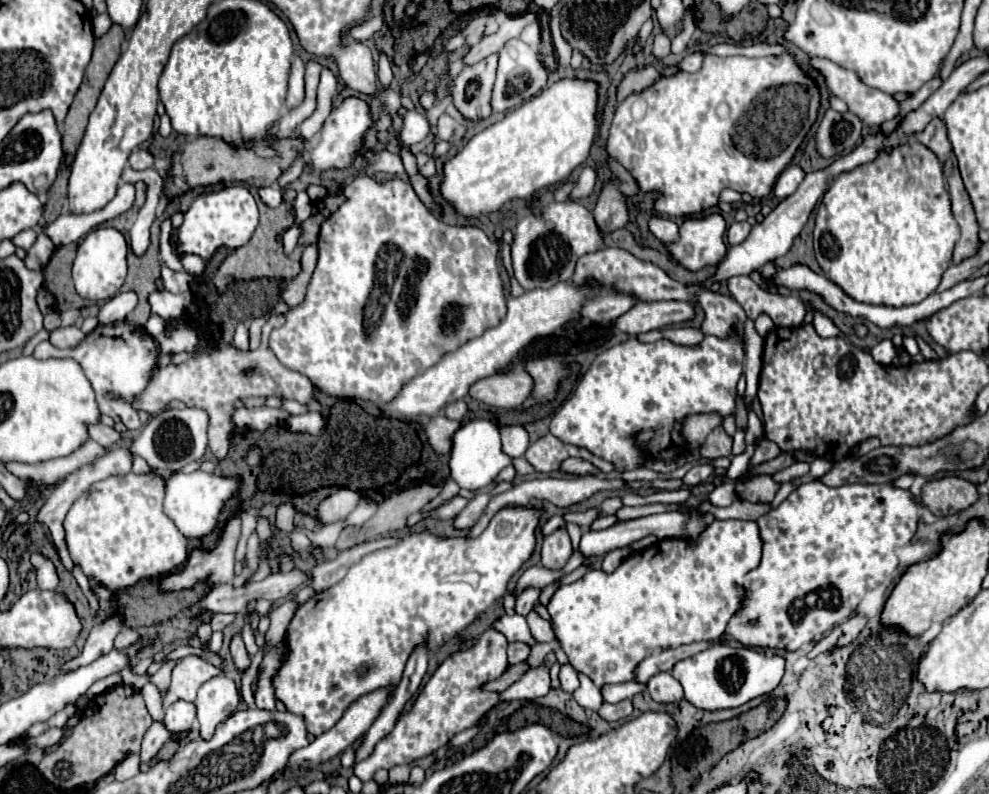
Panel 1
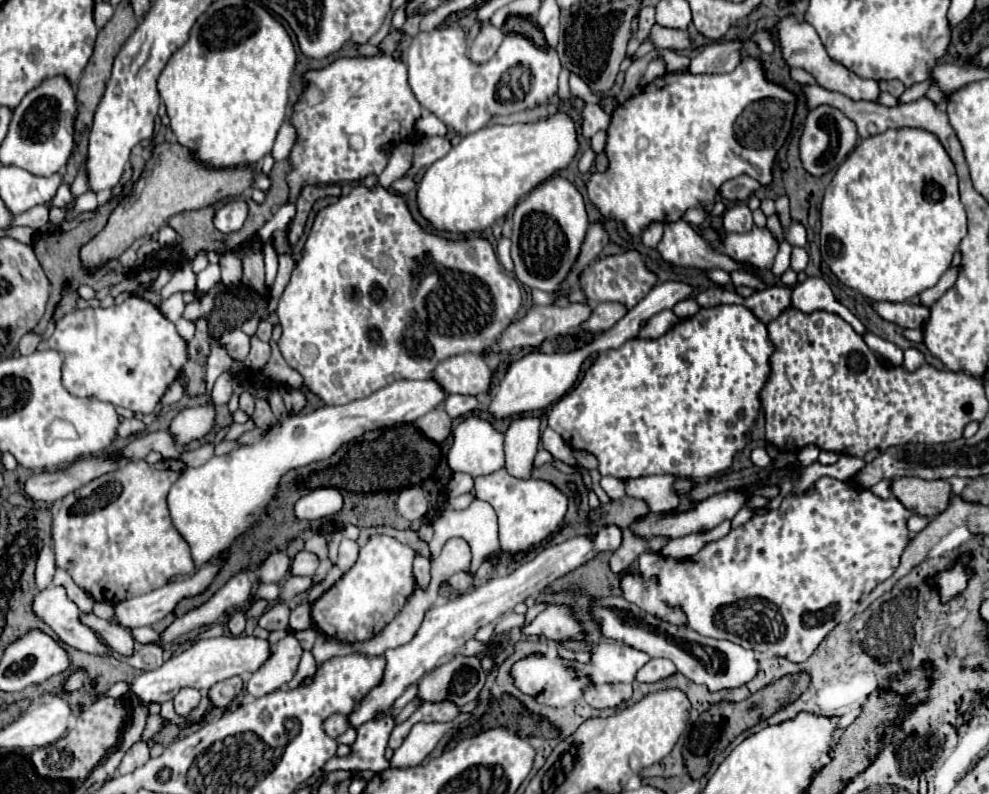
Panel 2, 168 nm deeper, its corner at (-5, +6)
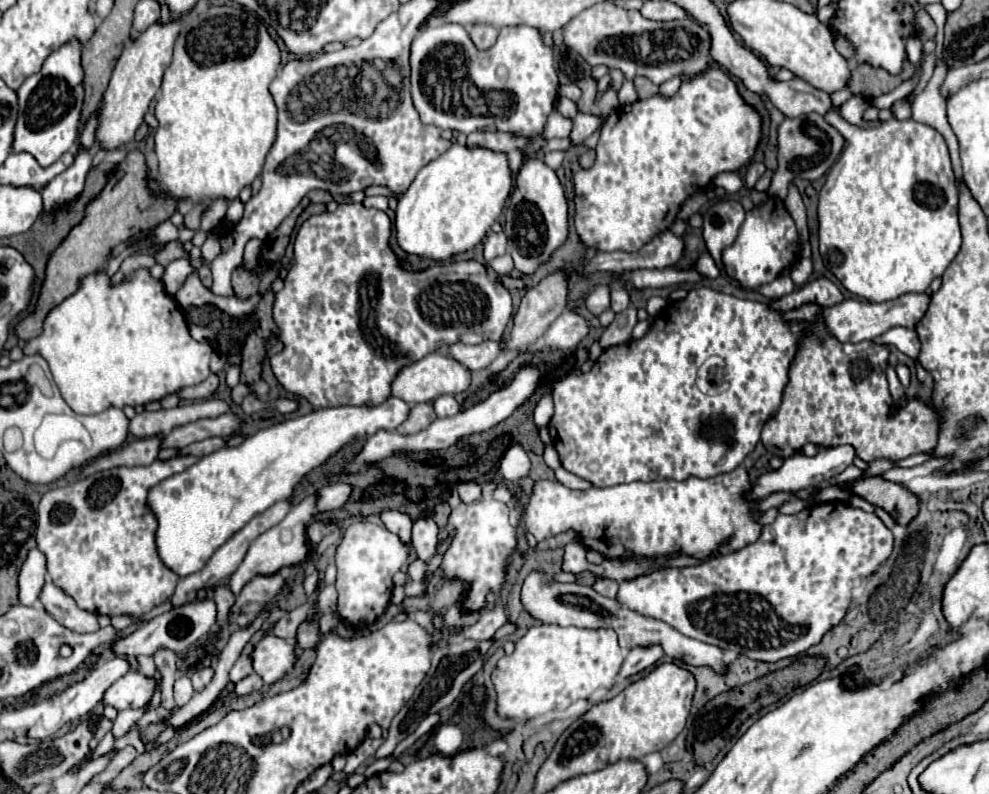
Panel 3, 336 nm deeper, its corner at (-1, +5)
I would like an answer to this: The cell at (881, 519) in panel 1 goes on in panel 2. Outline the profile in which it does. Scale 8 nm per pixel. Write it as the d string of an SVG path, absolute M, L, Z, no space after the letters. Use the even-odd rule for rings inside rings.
M821 477L801 495L783 497L779 509L755 515L693 557L673 559L661 553L643 553L639 557L639 571L645 577L657 577L661 599L681 607L693 631L713 639L727 639L753 651L773 651L799 663L851 611L853 603L895 573L909 545L907 519L911 515L897 497L883 501L871 489L849 487L833 477Z

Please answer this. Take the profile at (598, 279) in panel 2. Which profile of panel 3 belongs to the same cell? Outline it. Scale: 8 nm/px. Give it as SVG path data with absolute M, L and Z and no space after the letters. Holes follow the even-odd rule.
M611 290L611 310L623 312L629 306L629 292L623 290Z

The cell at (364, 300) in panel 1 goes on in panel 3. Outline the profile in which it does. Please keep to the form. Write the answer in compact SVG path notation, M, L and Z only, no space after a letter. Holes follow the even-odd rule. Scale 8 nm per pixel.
M355 202L339 204L335 212L323 212L319 216L311 216L305 220L297 232L295 244L293 244L293 266L289 268L289 274L285 278L285 286L281 292L275 296L275 306L273 306L273 318L275 324L281 330L281 342L285 344L283 352L277 356L271 356L271 366L277 376L277 380L285 386L287 392L309 400L315 408L327 408L327 406L363 406L363 402L385 402L391 396L391 382L397 376L397 372L415 362L421 360L423 356L439 350L439 346L445 344L481 344L485 340L501 340L503 332L509 324L511 318L511 296L507 288L499 282L493 282L485 268L477 264L475 260L467 262L445 262L445 264L435 264L425 272L407 272L399 266L397 256L389 248L389 234L391 234L391 220L385 212L375 210L375 208L365 208Z

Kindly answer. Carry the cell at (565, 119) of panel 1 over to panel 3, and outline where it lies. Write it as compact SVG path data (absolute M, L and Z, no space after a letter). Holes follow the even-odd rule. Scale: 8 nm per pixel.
M453 144L445 154L441 154L439 158L435 158L435 160L429 162L427 166L423 166L423 168L419 170L417 178L413 180L413 184L409 186L409 190L407 190L405 194L399 196L399 204L397 204L397 210L395 210L397 244L399 244L399 248L401 248L403 252L413 254L413 256L419 256L419 258L427 258L427 260L433 260L433 262L445 262L445 260L451 260L453 256L471 250L473 246L477 246L477 244L485 238L487 230L489 230L489 228L493 226L493 222L499 218L499 214L501 214L501 210L503 210L503 206L505 206L505 202L507 202L511 190L513 190L513 174L509 172L509 164L507 164L505 154L495 154L495 152L485 150L485 148L467 148L467 146L463 146L463 144Z

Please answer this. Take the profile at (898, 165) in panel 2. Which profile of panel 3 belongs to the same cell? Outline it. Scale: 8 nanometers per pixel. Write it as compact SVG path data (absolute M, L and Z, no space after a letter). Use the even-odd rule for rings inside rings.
M829 110L823 118L847 140L819 192L819 250L825 266L849 292L871 302L893 300L907 292L925 292L961 248L957 220L959 190L943 136L913 118L905 122L891 118L865 128L845 122L835 110Z

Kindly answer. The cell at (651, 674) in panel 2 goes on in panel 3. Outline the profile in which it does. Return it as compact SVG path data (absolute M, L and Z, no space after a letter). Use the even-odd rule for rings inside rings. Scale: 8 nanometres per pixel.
M635 646L629 650L629 654L619 670L619 676L627 678L627 676L633 676L637 672L643 672L645 668L653 666L661 656L663 656L661 646Z

